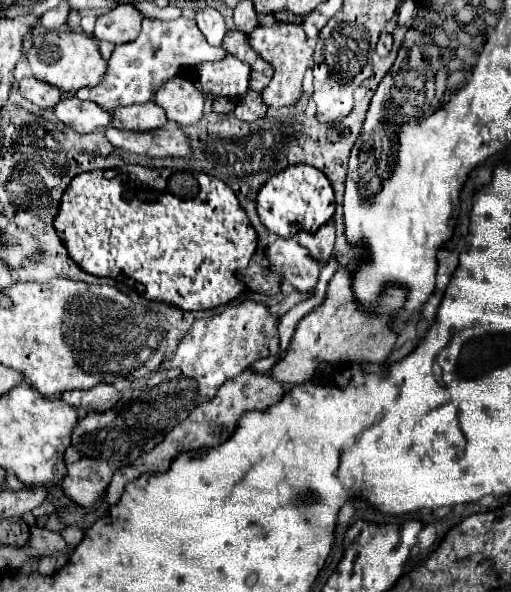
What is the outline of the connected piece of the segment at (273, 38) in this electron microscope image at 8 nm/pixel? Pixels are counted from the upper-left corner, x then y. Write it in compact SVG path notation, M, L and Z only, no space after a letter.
M274 22L272 26L256 26L252 34L248 34L248 44L262 60L272 64L274 68L274 76L270 84L260 92L262 102L272 108L294 106L304 94L302 90L304 74L306 70L312 68L312 50L306 46L306 34L302 26L286 24L286 22Z

